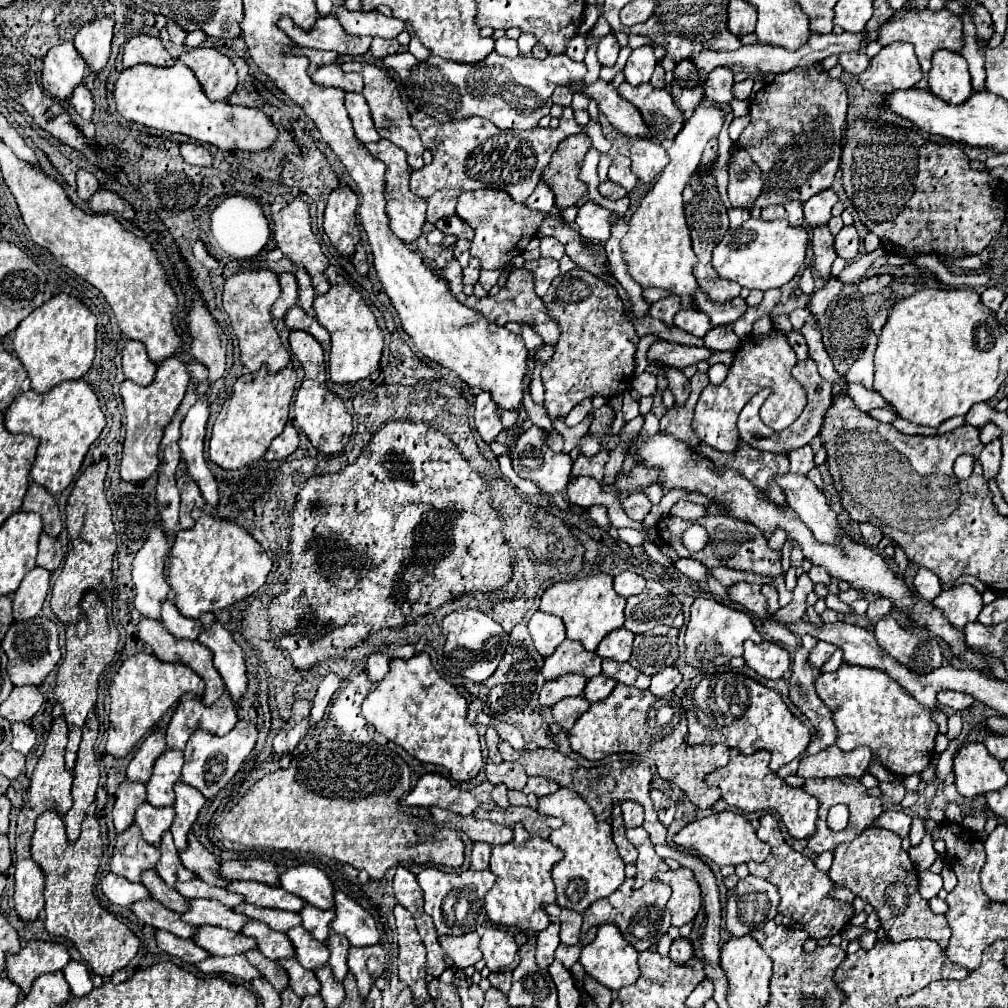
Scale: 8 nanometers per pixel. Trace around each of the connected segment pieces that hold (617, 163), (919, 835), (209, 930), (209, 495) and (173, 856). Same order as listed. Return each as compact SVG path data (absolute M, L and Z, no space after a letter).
M614 156L608 170L608 178L616 184L620 184L626 192L630 192L636 184L636 176L630 170L630 158L628 156Z
M913 818L911 829L909 833L911 846L918 845L925 834L924 820L920 818Z
M202 926L196 932L194 942L206 948L206 952L210 952L212 956L234 956L234 954L244 954L250 948L256 948L254 940L250 940L248 936L214 926Z
M198 398L198 402L188 410L182 420L182 436L180 436L180 452L188 466L188 474L198 484L204 500L214 510L218 508L218 484L214 474L210 472L204 458L204 436L206 436L206 420L208 420L208 402L206 398Z
M166 832L166 834L162 836L160 852L162 852L162 860L158 862L156 872L160 874L160 878L162 878L168 886L174 888L178 882L184 882L184 880L192 880L192 878L194 878L194 872L190 872L188 868L182 866L180 856L178 856L178 850L176 850L176 846L174 846L174 840L172 840L170 832Z

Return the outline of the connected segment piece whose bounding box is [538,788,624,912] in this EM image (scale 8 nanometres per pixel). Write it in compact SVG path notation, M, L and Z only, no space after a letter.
M558 788L558 792L542 796L538 800L538 812L546 816L560 816L564 820L564 824L550 834L550 842L564 854L564 858L552 868L558 906L584 912L594 900L606 898L620 888L624 882L624 860L618 856L616 844L612 840L612 828L608 822L598 820L592 814L590 806L578 798L574 788Z

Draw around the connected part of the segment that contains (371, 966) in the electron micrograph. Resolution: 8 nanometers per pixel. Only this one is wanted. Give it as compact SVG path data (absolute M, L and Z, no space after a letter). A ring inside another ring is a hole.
M380 944L366 946L366 948L350 948L348 954L348 968L356 978L360 996L366 998L370 994L370 988L384 972L384 950Z

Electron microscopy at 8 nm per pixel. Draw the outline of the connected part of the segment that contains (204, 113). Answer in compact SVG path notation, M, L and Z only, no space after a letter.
M176 60L172 68L158 68L146 64L126 68L116 82L114 100L118 112L130 122L138 122L142 126L152 126L166 132L178 132L192 140L206 142L228 152L262 152L268 150L278 138L278 128L262 110L208 100L208 96L202 92L198 78L188 66L182 64L182 60Z

